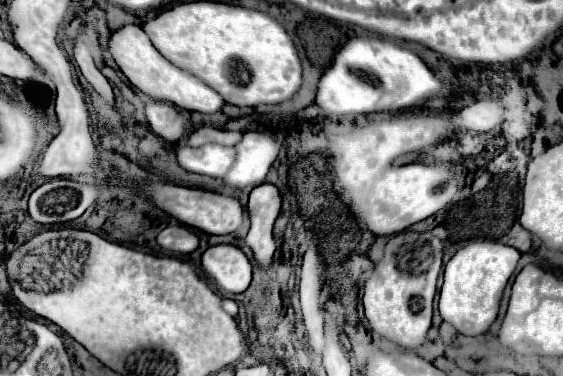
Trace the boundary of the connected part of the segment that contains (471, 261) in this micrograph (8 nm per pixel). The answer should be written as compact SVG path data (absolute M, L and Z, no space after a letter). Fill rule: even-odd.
M477 239L461 247L445 265L445 283L439 293L439 313L463 335L481 335L497 319L501 293L515 271L521 253L499 241Z

